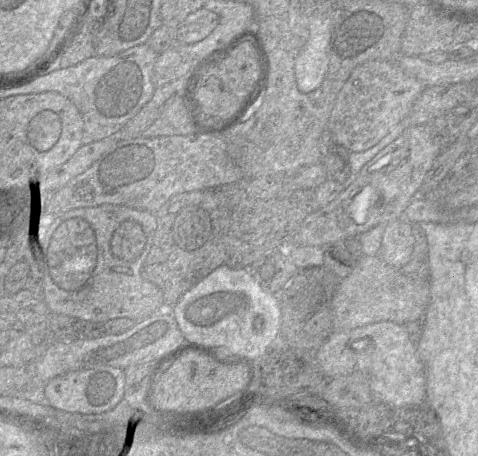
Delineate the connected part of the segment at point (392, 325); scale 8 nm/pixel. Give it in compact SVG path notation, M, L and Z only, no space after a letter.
M380 321L351 329L348 332L351 348L356 353L356 370L368 380L375 399L389 406L419 406L426 403L426 372L418 356L416 343L411 340L403 324L392 321Z

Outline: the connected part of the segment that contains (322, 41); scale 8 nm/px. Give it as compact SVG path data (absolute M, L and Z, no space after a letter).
M314 14L309 25L309 38L295 61L298 89L309 93L317 89L328 71L328 45L332 21L328 14Z

